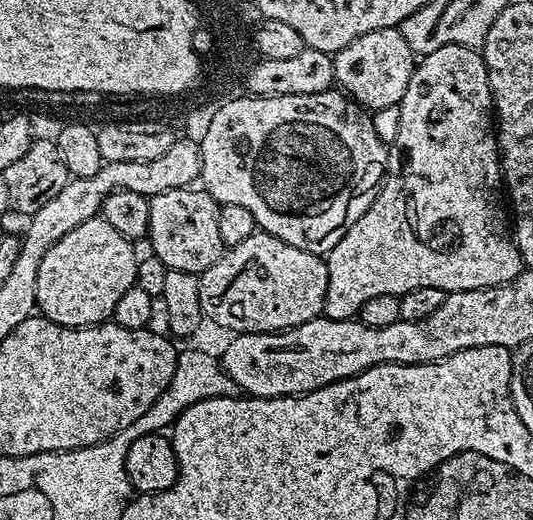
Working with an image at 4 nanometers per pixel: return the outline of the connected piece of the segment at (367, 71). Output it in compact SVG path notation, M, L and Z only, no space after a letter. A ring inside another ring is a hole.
M398 28L378 29L361 35L340 53L334 54L333 60L338 88L364 109L394 110L402 102L411 78L413 54Z

